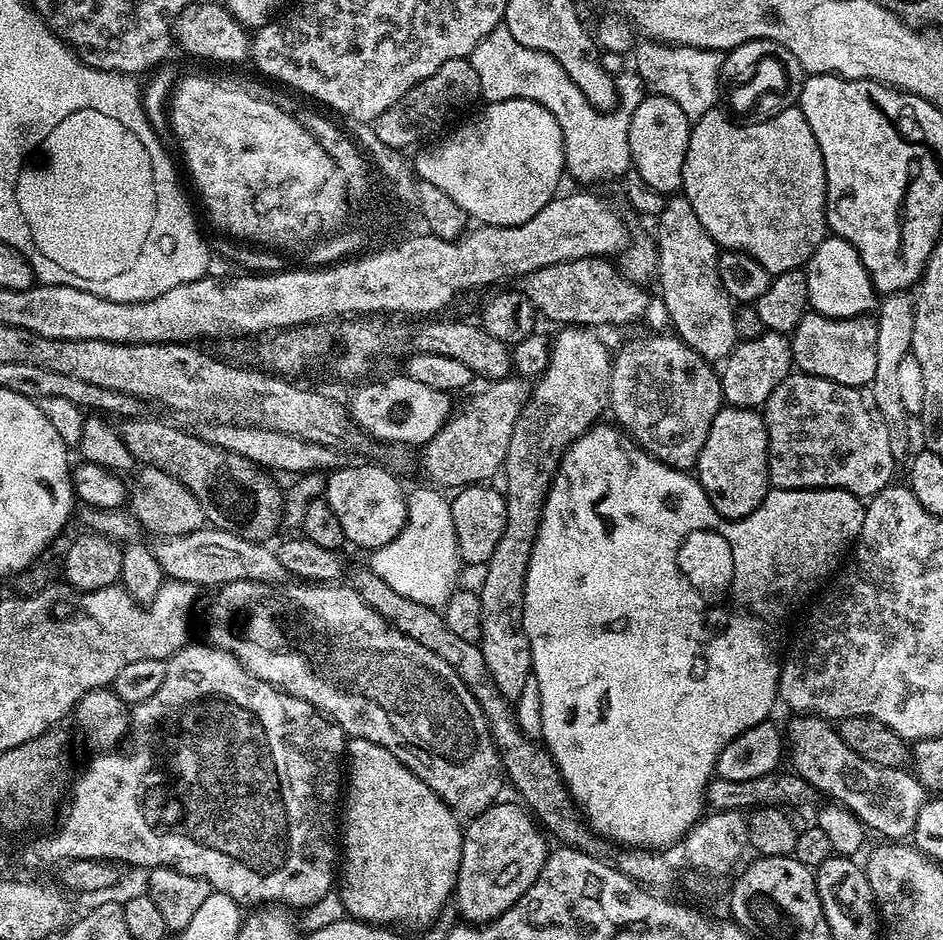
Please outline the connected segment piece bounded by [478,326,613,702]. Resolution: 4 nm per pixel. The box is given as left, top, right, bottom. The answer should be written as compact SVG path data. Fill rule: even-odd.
M564 326L555 337L551 337L552 353L548 359L548 369L532 385L532 393L518 414L518 422L514 422L514 434L510 434L510 450L506 450L502 477L502 491L506 502L506 526L502 530L502 538L498 538L498 546L494 546L494 554L490 554L487 564L483 565L484 581L478 585L482 602L482 634L479 646L482 658L485 659L486 670L490 670L490 678L494 678L494 686L498 686L500 695L509 702L516 702L522 694L528 676L532 675L532 651L528 635L524 629L524 587L526 586L526 570L530 562L530 554L534 550L534 542L540 525L540 515L544 509L544 500L548 497L548 488L556 477L556 468L564 451L575 440L588 431L601 419L603 412L609 411L610 378L612 377L613 357L608 356L608 348L595 336L595 331L584 326Z

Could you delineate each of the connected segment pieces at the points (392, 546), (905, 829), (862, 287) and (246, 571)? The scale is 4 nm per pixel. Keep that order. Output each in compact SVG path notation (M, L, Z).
M427 487L416 488L413 492L411 489L407 493L408 520L404 529L386 546L371 553L370 566L374 574L378 574L390 590L398 590L402 598L440 610L458 587L456 579L460 576L462 561L449 497L435 487Z
M796 714L791 717L793 720L789 722L788 728L786 724L786 740L790 745L790 756L792 752L792 764L791 767L794 769L797 776L801 776L809 786L813 788L817 793L825 792L825 797L831 798L837 804L843 804L844 807L850 809L852 813L859 820L864 823L865 829L871 830L872 828L876 832L881 832L881 837L887 838L892 842L900 842L905 838L911 837L912 831L914 830L914 826L918 822L918 810L922 810L922 806L924 805L926 799L926 789L923 784L920 783L919 780L916 779L915 775L911 771L905 770L904 768L883 768L882 766L878 766L874 762L870 762L866 758L862 758L858 755L854 750L850 750L850 746L846 746L846 742L842 742L842 738L840 737L839 731L829 721L825 720L823 716L813 716L811 714Z
M828 236L816 248L804 270L807 278L809 307L826 317L844 319L871 313L878 302L878 293L861 256L840 237Z
M205 526L185 536L165 536L155 543L154 553L165 577L190 582L201 589L212 590L219 585L239 580L283 584L289 579L282 562L271 547L268 549L267 543L247 540L221 528Z

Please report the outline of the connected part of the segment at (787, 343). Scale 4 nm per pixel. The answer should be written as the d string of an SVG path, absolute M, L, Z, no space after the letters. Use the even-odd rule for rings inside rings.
M766 330L752 340L740 340L718 372L723 403L734 408L759 409L793 368L792 342L785 333Z

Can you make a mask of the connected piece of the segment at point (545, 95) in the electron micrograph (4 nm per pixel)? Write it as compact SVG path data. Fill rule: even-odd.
M502 26L490 30L490 34L478 42L470 59L474 70L478 70L480 95L488 104L503 100L529 100L550 110L553 125L562 130L565 173L580 183L577 185L592 186L595 180L606 176L620 178L633 167L628 131L634 110L645 98L639 72L629 70L624 77L619 77L618 84L622 91L618 114L601 114L590 106L590 102L586 102L586 94L570 82L570 74L566 74L566 70L562 70L550 54L542 54L538 50L530 50L530 46L522 46L522 42L514 42L510 30Z

